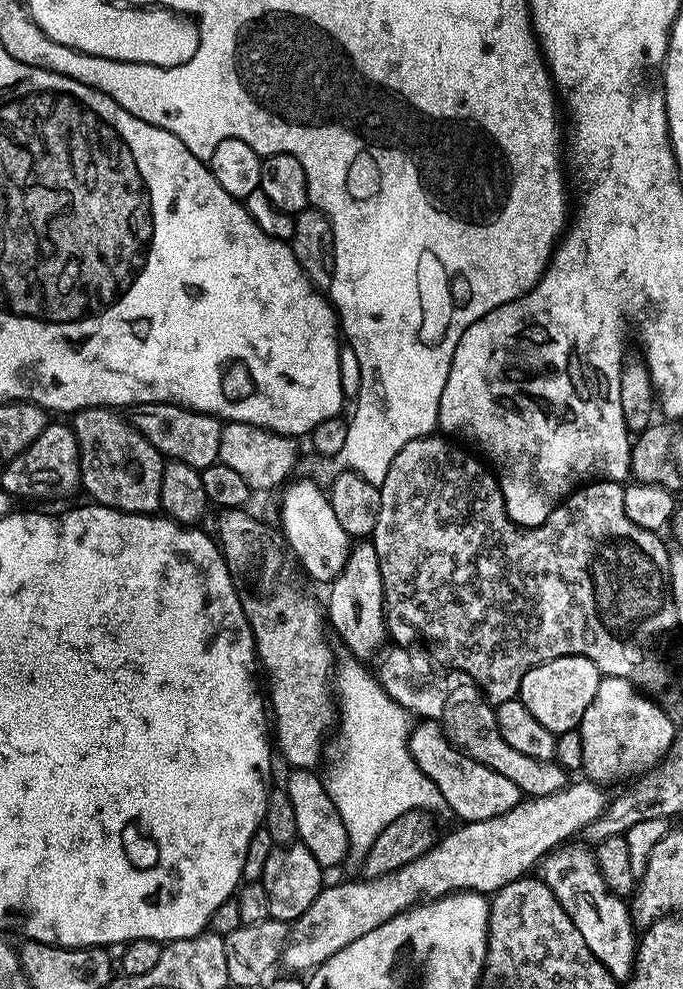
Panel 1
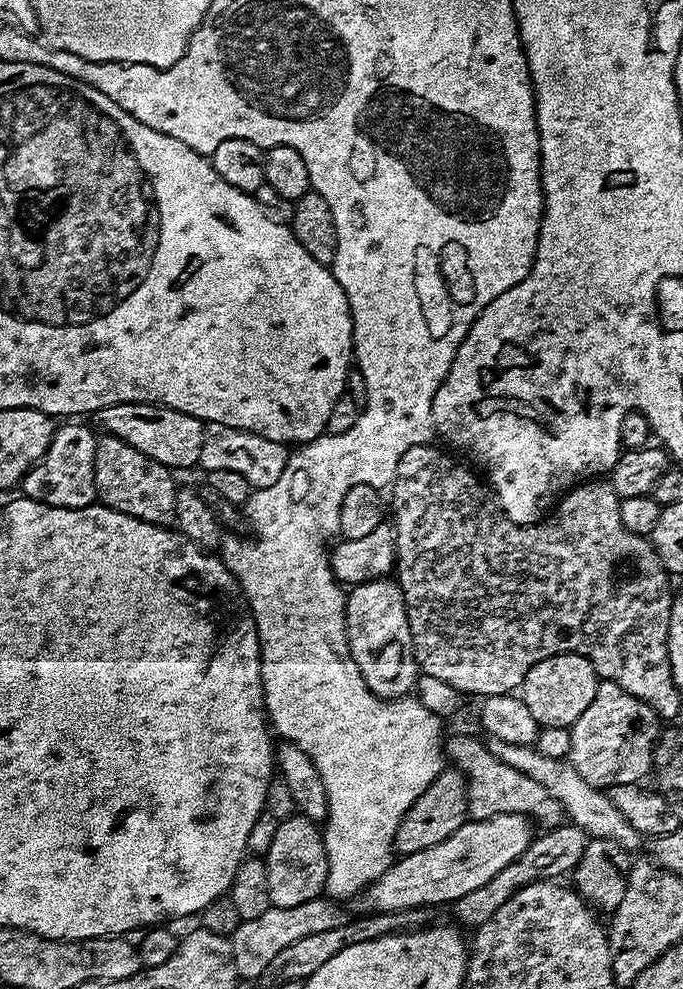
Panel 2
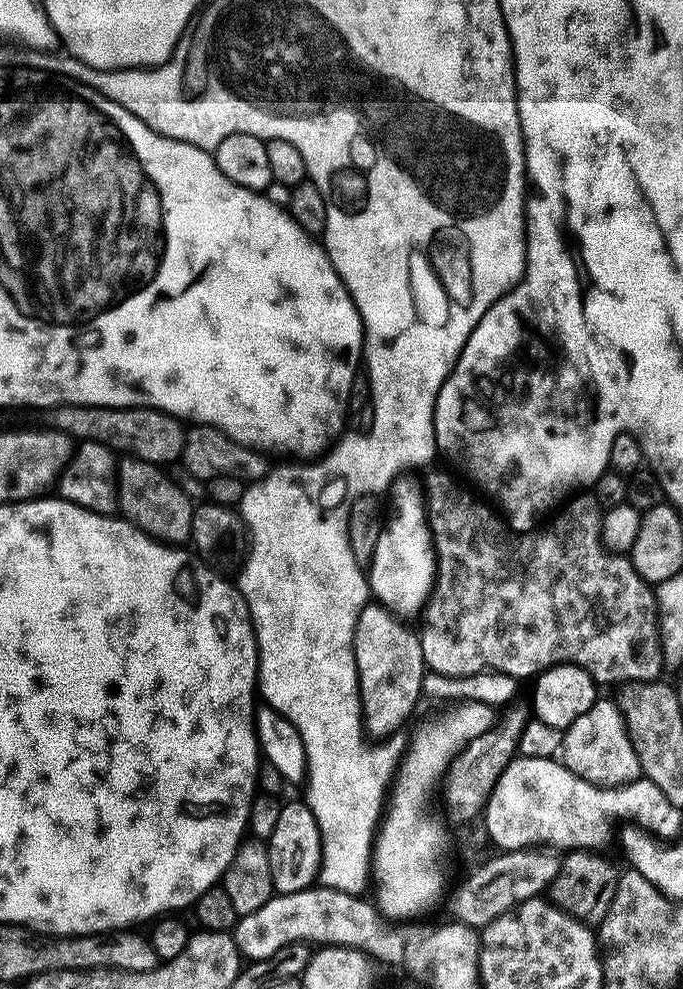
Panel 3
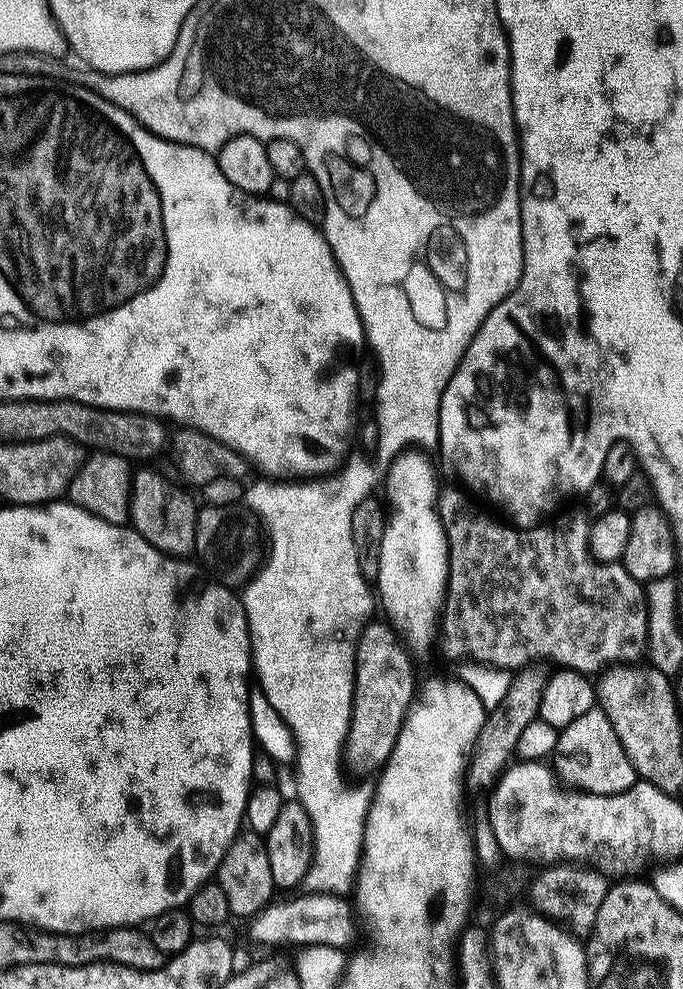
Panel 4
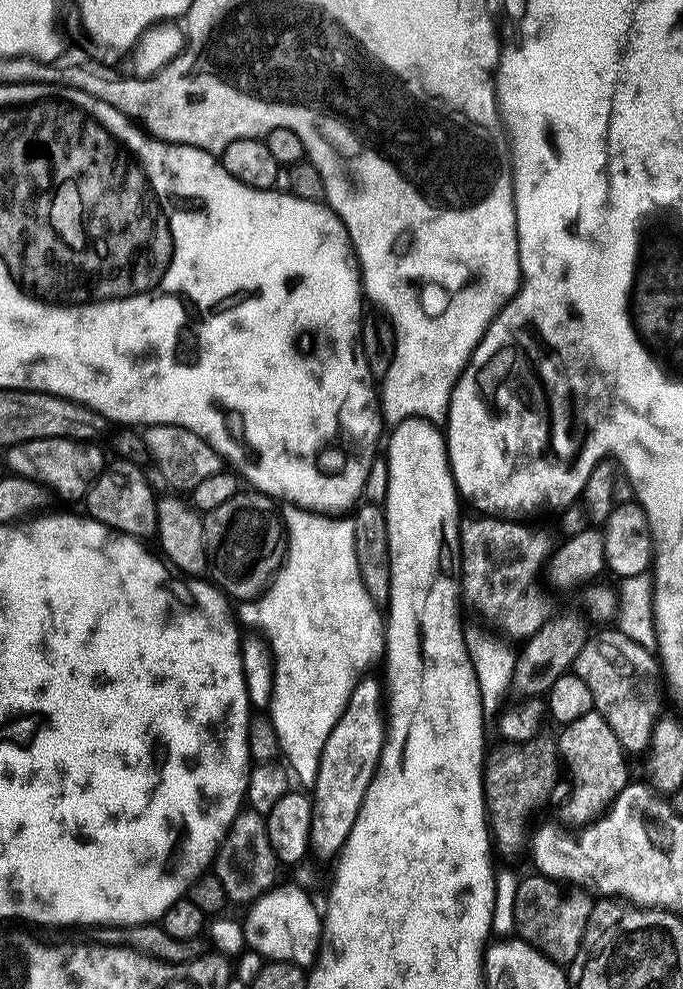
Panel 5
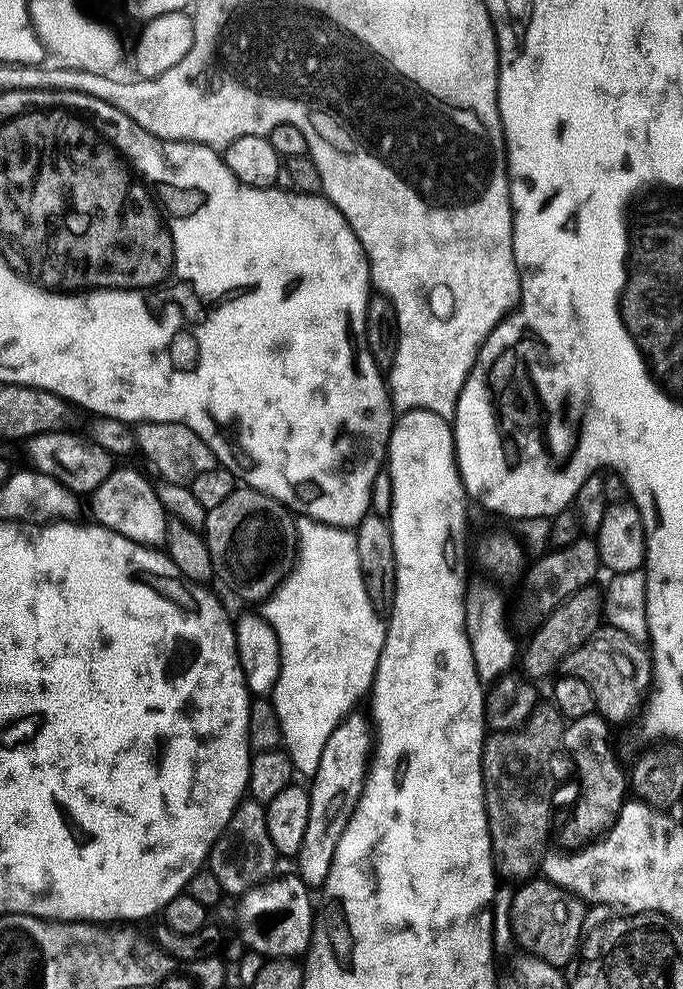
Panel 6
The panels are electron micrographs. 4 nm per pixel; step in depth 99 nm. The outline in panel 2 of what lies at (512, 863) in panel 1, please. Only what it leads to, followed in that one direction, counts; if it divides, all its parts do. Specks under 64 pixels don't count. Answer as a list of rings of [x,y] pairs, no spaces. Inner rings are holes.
[[[505,812],[476,818],[466,822],[450,838],[409,856],[400,856],[373,884],[368,885],[358,897],[359,910],[364,914],[396,912],[407,908],[447,905],[449,902],[486,886],[498,870],[506,870],[526,850],[534,838],[533,825],[526,816]]]

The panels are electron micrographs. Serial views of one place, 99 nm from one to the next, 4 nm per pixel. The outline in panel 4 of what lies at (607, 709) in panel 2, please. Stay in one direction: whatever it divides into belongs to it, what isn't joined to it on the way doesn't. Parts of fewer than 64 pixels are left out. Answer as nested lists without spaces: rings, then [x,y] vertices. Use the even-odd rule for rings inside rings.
[[[598,706],[586,710],[582,718],[574,718],[570,726],[559,729],[555,758],[554,772],[561,785],[590,796],[622,794],[638,780],[630,758],[626,758],[626,750],[622,750],[622,742],[618,742],[618,734],[614,734],[610,718]]]

